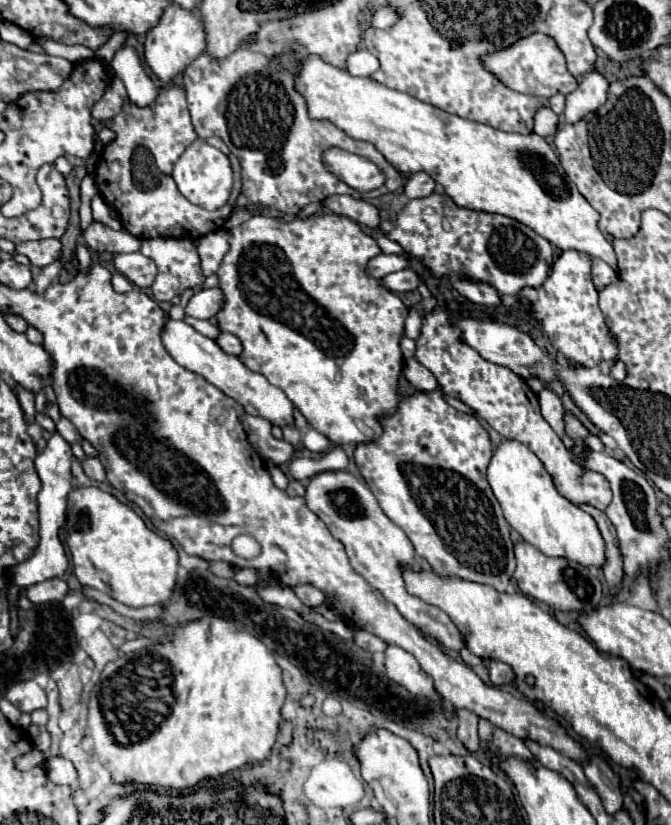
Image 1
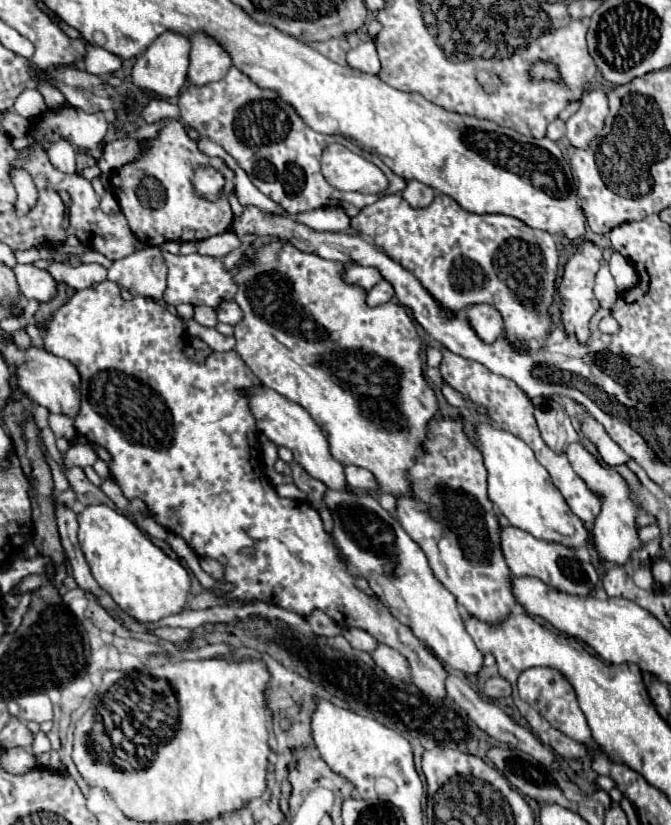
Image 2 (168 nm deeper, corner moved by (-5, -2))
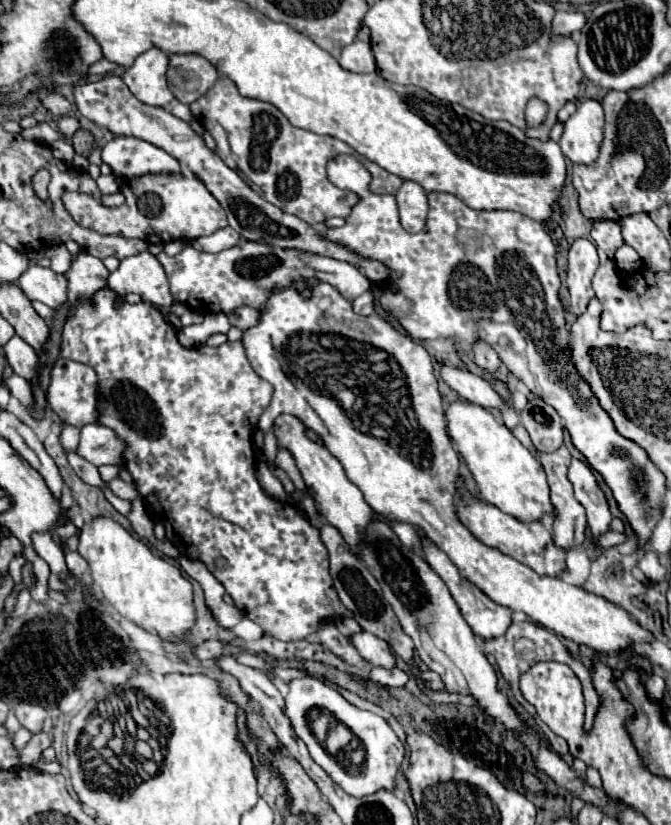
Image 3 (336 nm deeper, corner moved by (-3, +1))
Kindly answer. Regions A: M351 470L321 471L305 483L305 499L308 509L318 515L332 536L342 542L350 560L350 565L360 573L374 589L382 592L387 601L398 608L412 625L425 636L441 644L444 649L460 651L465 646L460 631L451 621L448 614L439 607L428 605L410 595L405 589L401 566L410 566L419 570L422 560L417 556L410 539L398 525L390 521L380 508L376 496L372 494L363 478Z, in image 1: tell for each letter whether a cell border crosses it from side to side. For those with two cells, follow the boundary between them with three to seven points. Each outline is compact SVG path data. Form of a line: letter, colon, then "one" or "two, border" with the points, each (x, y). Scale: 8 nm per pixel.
A: one

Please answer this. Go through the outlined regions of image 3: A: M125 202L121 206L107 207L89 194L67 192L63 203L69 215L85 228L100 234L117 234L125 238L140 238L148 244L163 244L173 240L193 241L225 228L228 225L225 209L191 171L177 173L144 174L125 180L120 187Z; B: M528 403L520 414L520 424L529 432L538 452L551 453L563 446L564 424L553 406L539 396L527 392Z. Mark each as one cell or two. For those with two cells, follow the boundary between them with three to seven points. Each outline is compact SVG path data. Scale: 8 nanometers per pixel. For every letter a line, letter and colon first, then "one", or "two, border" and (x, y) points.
A: one
B: one

